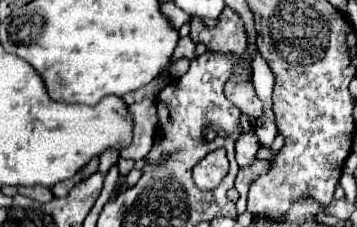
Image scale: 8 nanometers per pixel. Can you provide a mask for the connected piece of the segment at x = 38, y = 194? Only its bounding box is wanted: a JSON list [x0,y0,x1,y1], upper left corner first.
[17,185,53,203]

